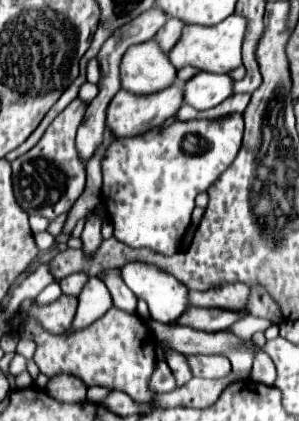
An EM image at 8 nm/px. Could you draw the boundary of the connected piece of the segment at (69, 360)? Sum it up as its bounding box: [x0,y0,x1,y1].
[20,307,156,403]

